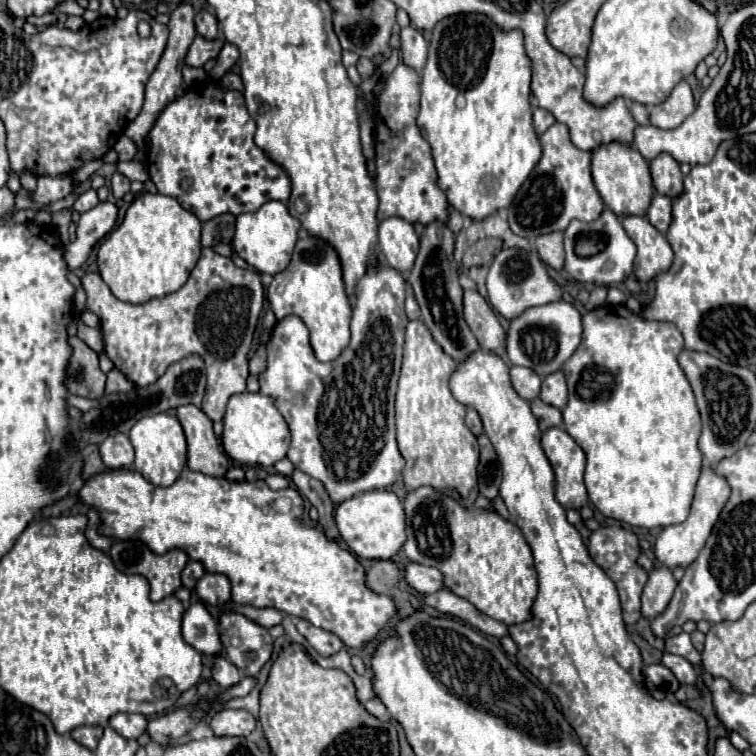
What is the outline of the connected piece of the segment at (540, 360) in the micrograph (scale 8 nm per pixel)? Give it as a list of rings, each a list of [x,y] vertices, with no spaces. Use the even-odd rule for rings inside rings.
[[[552,301],[540,307],[528,307],[524,313],[510,321],[510,329],[506,333],[508,343],[508,359],[512,365],[524,365],[546,377],[562,369],[564,361],[578,349],[582,339],[582,323],[580,313],[568,301]]]

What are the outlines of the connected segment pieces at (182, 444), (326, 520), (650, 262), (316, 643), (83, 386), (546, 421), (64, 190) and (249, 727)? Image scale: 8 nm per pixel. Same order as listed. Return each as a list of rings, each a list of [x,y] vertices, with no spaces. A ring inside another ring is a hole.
[[[156,413],[152,417],[142,417],[130,429],[130,441],[136,451],[134,469],[142,473],[148,481],[160,487],[170,487],[182,473],[186,465],[186,439],[180,421],[170,413]]]
[[[294,469],[292,481],[294,481],[296,489],[300,491],[300,495],[306,497],[306,499],[318,509],[320,525],[322,525],[326,537],[328,537],[330,541],[338,541],[338,539],[340,539],[340,533],[338,533],[338,527],[336,527],[336,523],[334,523],[334,519],[332,519],[334,507],[332,507],[332,501],[330,501],[330,497],[328,497],[328,493],[324,493],[324,487],[320,485],[320,481],[308,477],[308,475],[302,473],[300,469]]]
[[[626,215],[622,219],[622,225],[628,237],[632,237],[632,241],[638,247],[638,253],[634,259],[634,275],[640,281],[654,279],[660,271],[672,265],[672,259],[674,259],[672,247],[668,245],[666,237],[646,217]]]
[[[296,619],[296,627],[298,627],[298,631],[308,639],[308,643],[310,643],[320,655],[324,655],[324,657],[334,655],[334,653],[338,653],[338,651],[344,647],[344,643],[340,641],[340,637],[336,637],[334,633],[324,631],[324,629],[320,629],[320,627],[314,627],[312,623],[308,623],[308,621],[304,621],[304,619]]]
[[[70,337],[68,343],[72,347],[72,355],[66,367],[66,389],[72,395],[100,399],[104,395],[104,373],[98,367],[98,355],[78,337]]]
[[[538,397],[530,401],[530,407],[532,407],[534,417],[538,419],[540,431],[546,431],[548,427],[558,427],[562,423],[562,411],[558,407],[552,407],[552,405],[540,401]]]
[[[38,177],[38,189],[34,191],[34,201],[36,203],[52,203],[60,201],[66,195],[72,193],[72,177]]]
[[[222,709],[212,717],[210,727],[218,737],[248,737],[256,729],[256,719],[242,709]]]

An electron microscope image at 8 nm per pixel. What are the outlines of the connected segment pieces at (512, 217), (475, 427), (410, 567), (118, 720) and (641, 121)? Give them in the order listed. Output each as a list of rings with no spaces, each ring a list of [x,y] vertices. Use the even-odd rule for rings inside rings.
[[[554,123],[540,135],[540,145],[544,151],[540,163],[520,187],[514,203],[508,207],[510,229],[526,239],[534,239],[552,231],[564,231],[572,219],[594,221],[604,211],[604,203],[590,175],[590,153],[578,149],[570,141],[568,127]]]
[[[468,407],[468,411],[466,411],[466,425],[468,425],[468,429],[470,429],[474,435],[480,435],[480,433],[482,433],[482,421],[480,421],[478,413],[476,413],[474,409],[470,409],[470,407]]]
[[[408,563],[404,569],[404,579],[420,593],[434,593],[442,589],[442,573],[434,567],[426,567],[420,563]]]
[[[116,713],[110,719],[110,727],[126,739],[138,739],[146,731],[146,717],[136,713]]]
[[[632,103],[630,105],[630,113],[632,113],[632,117],[636,119],[638,125],[648,125],[650,123],[648,121],[648,109],[642,103]]]

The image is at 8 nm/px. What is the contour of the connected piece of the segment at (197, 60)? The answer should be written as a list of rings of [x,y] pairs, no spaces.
[[[196,37],[194,43],[190,45],[188,49],[188,55],[186,55],[186,65],[188,67],[202,67],[206,61],[210,59],[216,59],[220,49],[222,49],[222,41],[216,39],[216,41],[204,41],[204,37]]]

